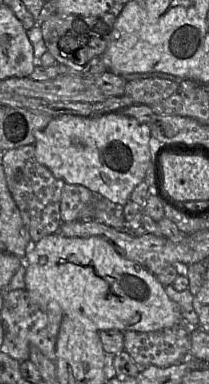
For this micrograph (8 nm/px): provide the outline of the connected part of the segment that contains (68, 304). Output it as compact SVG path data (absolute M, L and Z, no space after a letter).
M60 233L50 234L42 238L39 242L34 243L26 253L29 266L25 274L25 289L30 293L32 298L39 303L47 303L56 305L64 316L76 317L79 320L85 320L96 331L101 330L119 330L121 332L135 331L135 332L153 332L171 328L182 322L182 312L177 303L172 301L157 277L142 265L129 260L120 255L115 248L106 240L100 237L65 237Z

